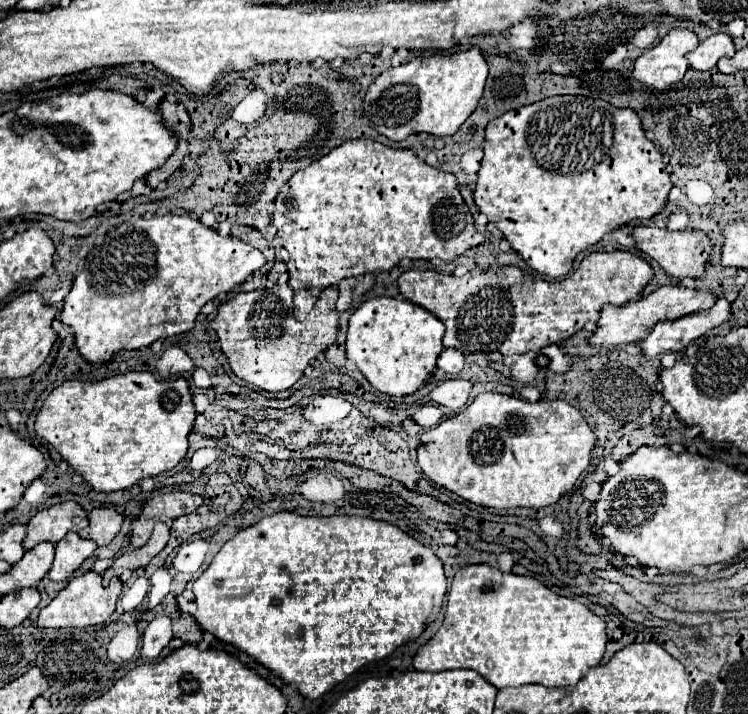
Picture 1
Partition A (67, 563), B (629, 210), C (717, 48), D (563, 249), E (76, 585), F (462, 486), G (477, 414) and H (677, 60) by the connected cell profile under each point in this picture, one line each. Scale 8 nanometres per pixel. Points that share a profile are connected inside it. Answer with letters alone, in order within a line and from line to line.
A
B D
C
E
F G
H

